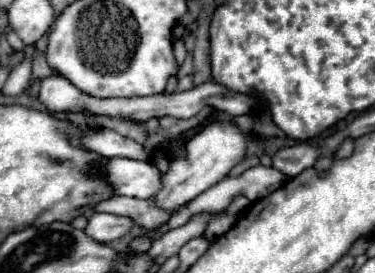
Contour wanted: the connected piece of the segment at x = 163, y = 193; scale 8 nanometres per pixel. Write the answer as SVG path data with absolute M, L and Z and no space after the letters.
M211 122L201 132L197 132L185 146L185 152L171 160L169 170L161 176L159 194L153 196L153 202L165 210L175 212L195 196L203 194L207 188L217 184L229 174L229 170L245 158L245 136L235 124L229 122Z

